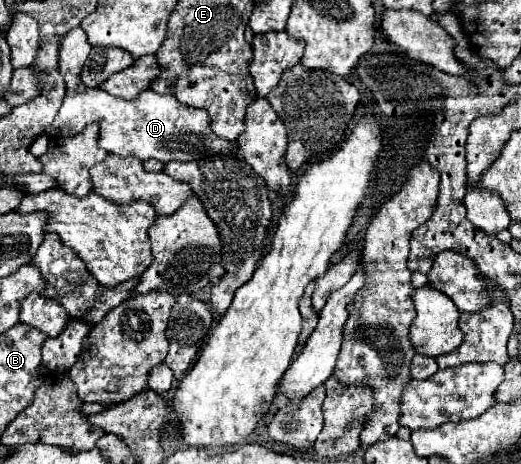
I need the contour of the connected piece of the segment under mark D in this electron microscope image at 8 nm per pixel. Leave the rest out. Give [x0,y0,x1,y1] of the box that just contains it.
[47,27,237,163]

